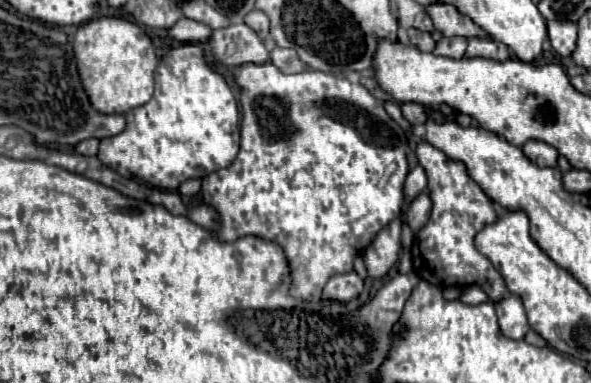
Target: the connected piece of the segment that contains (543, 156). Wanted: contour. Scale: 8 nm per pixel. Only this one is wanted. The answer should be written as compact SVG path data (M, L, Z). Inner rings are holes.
M529 140L523 144L523 152L527 154L527 158L531 158L531 162L535 162L539 168L555 168L557 166L557 158L559 152L539 140Z

